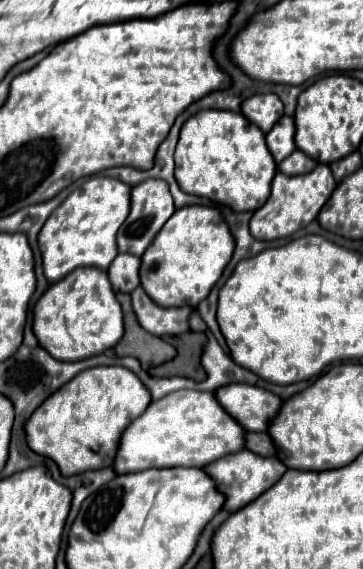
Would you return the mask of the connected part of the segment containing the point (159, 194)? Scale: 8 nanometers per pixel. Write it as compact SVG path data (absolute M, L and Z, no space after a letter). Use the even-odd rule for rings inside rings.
M146 179L146 181L134 185L130 197L132 197L130 199L130 215L122 223L122 229L118 231L118 251L142 257L142 253L148 249L148 245L156 237L156 233L162 229L162 225L174 213L174 201L170 197L166 181L162 181L162 179Z

